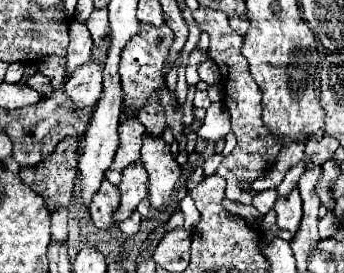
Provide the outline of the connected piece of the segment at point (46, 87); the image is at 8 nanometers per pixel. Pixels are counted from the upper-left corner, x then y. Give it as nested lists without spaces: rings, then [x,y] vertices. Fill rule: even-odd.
[[[35,72],[33,76],[29,76],[29,78],[27,78],[27,84],[29,84],[33,90],[37,90],[41,96],[45,96],[45,98],[53,94],[53,88],[51,88],[49,78],[43,76],[41,72]]]

